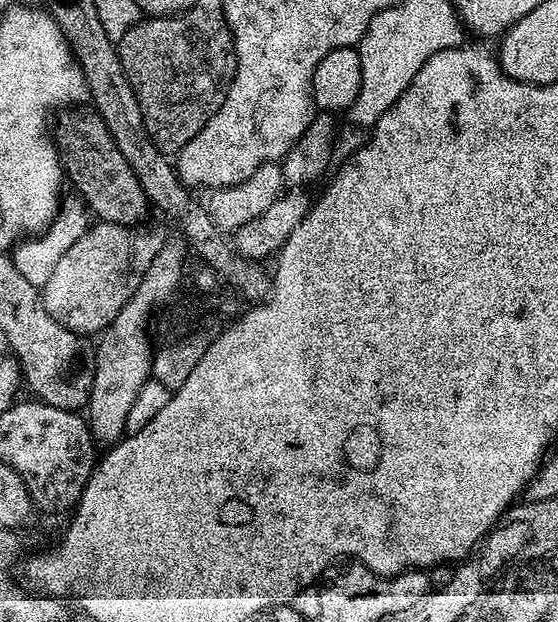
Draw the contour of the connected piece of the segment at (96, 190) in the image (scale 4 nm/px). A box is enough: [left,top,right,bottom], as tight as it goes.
[52,106,148,225]

